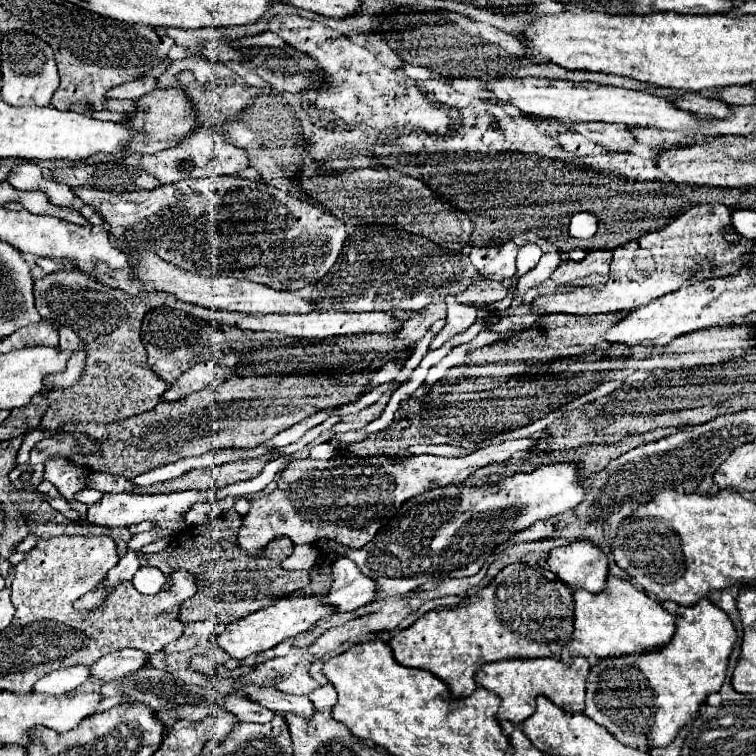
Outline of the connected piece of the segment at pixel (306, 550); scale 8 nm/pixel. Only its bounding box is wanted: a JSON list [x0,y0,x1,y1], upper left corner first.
[282,546,318,570]

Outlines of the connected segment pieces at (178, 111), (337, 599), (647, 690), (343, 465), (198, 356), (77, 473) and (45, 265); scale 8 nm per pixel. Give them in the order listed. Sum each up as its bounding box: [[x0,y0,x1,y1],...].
[[128,88,198,154],[324,556,376,612],[584,598,736,752],[238,438,534,556],[142,306,226,386],[44,456,90,500],[36,257,65,273]]

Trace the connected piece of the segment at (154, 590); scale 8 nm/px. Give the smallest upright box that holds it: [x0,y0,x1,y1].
[132,566,166,594]

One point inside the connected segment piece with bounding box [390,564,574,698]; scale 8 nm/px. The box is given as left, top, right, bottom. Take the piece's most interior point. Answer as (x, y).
(525, 612)

